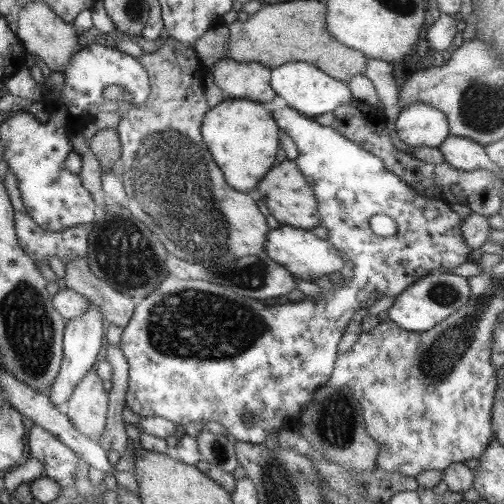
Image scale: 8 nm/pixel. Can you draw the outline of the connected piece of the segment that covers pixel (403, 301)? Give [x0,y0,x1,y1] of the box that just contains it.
[387,273,469,332]

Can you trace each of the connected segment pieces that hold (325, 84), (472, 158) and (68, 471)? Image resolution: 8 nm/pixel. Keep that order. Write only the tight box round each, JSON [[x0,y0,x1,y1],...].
[[270,62,352,116],[438,135,498,172],[27,424,91,495]]

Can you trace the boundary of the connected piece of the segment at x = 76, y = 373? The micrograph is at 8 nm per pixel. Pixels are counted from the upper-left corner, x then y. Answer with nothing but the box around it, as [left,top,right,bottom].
[47,302,105,410]

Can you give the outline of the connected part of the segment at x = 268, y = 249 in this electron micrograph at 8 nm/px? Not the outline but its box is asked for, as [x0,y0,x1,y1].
[264,225,349,282]

